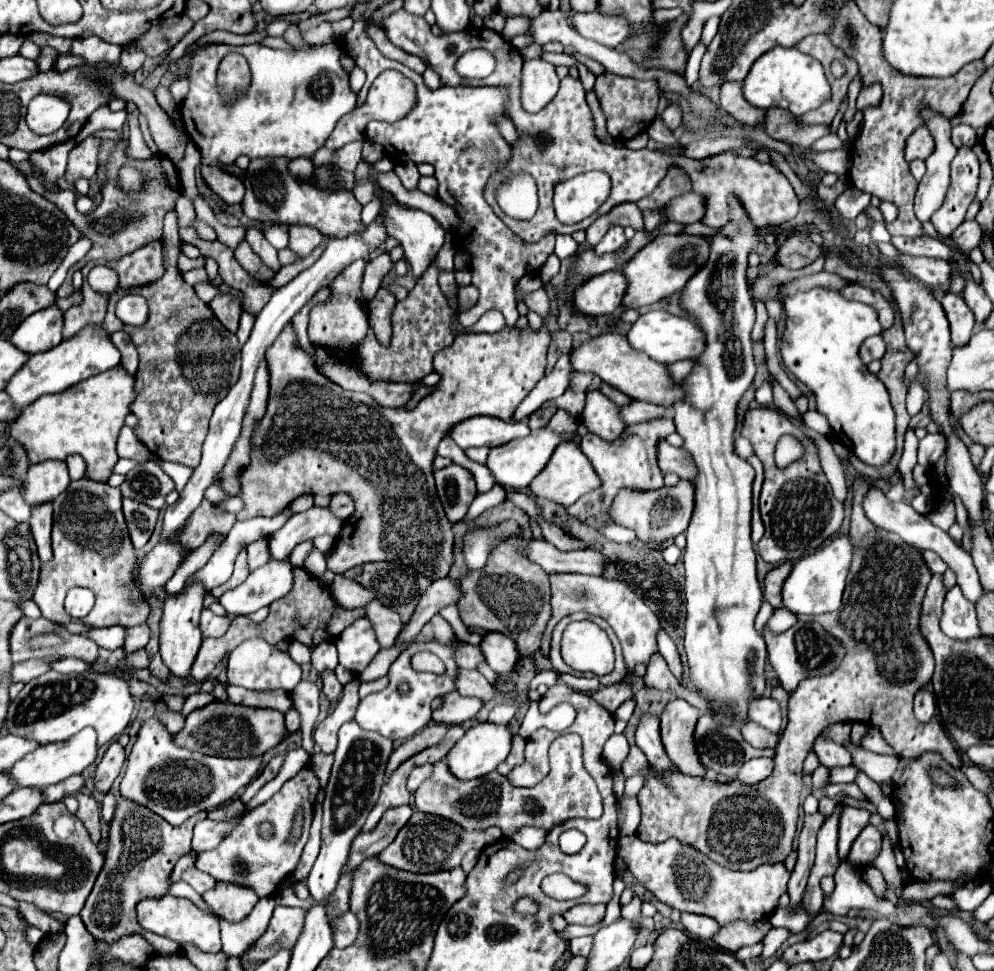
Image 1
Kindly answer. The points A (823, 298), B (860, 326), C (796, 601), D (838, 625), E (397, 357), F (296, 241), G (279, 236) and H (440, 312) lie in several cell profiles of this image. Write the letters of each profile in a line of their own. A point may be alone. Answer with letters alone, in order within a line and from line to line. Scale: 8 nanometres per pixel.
A B
C
D
E H
F
G

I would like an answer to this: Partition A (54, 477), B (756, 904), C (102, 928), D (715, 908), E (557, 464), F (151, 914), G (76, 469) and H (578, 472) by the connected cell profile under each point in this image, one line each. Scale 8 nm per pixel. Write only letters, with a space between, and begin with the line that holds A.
A
B D
C
E H
F
G

